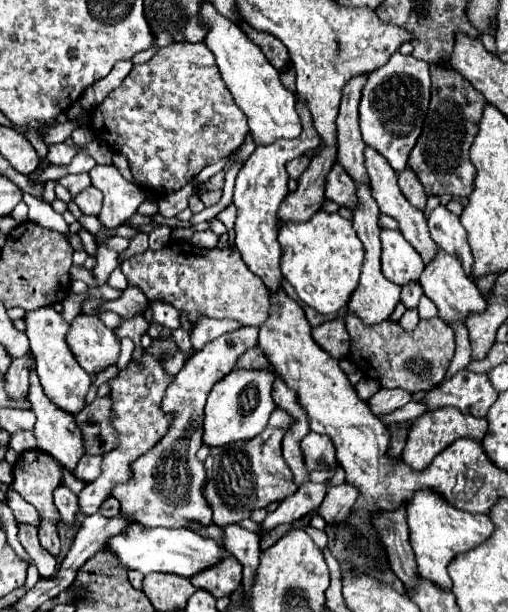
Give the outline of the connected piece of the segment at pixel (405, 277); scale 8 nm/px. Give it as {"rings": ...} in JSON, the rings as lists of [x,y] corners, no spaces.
{"rings":[[[381,231],[381,243],[383,243],[383,275],[393,281],[395,285],[403,287],[407,283],[419,281],[419,273],[425,267],[421,255],[401,237],[399,231]]]}

